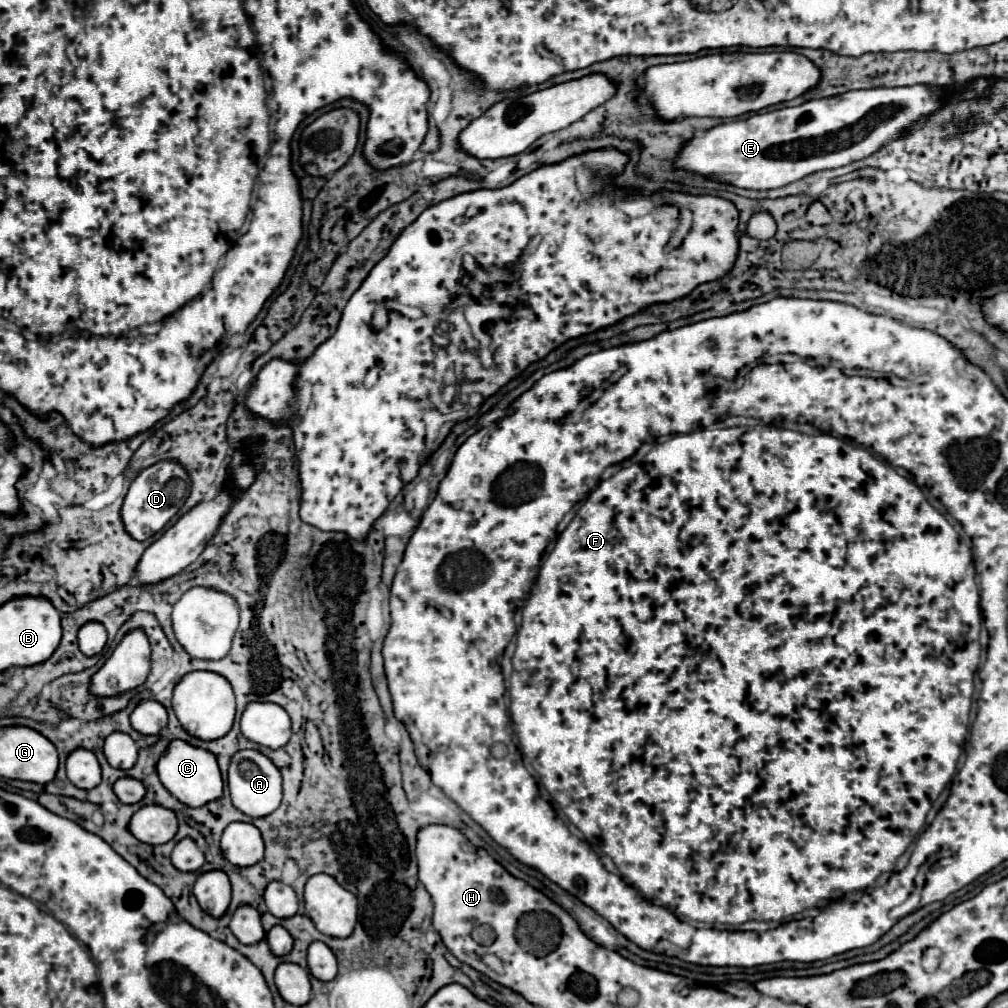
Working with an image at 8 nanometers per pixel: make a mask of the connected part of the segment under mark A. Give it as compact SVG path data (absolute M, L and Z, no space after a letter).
M245 748L231 756L229 770L227 770L227 786L229 786L233 806L239 808L241 812L251 814L253 818L261 818L277 810L277 806L281 804L281 796L283 796L281 782L283 778L281 778L279 768L263 752L255 748Z

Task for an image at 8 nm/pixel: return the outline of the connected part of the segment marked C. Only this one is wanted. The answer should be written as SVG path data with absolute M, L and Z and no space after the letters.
M179 738L169 742L167 750L163 752L163 756L157 762L157 772L159 772L163 786L187 806L203 806L203 804L219 798L219 794L223 792L223 780L221 780L221 772L219 772L215 754L209 750L203 750L199 746L191 746L189 742L179 740Z

